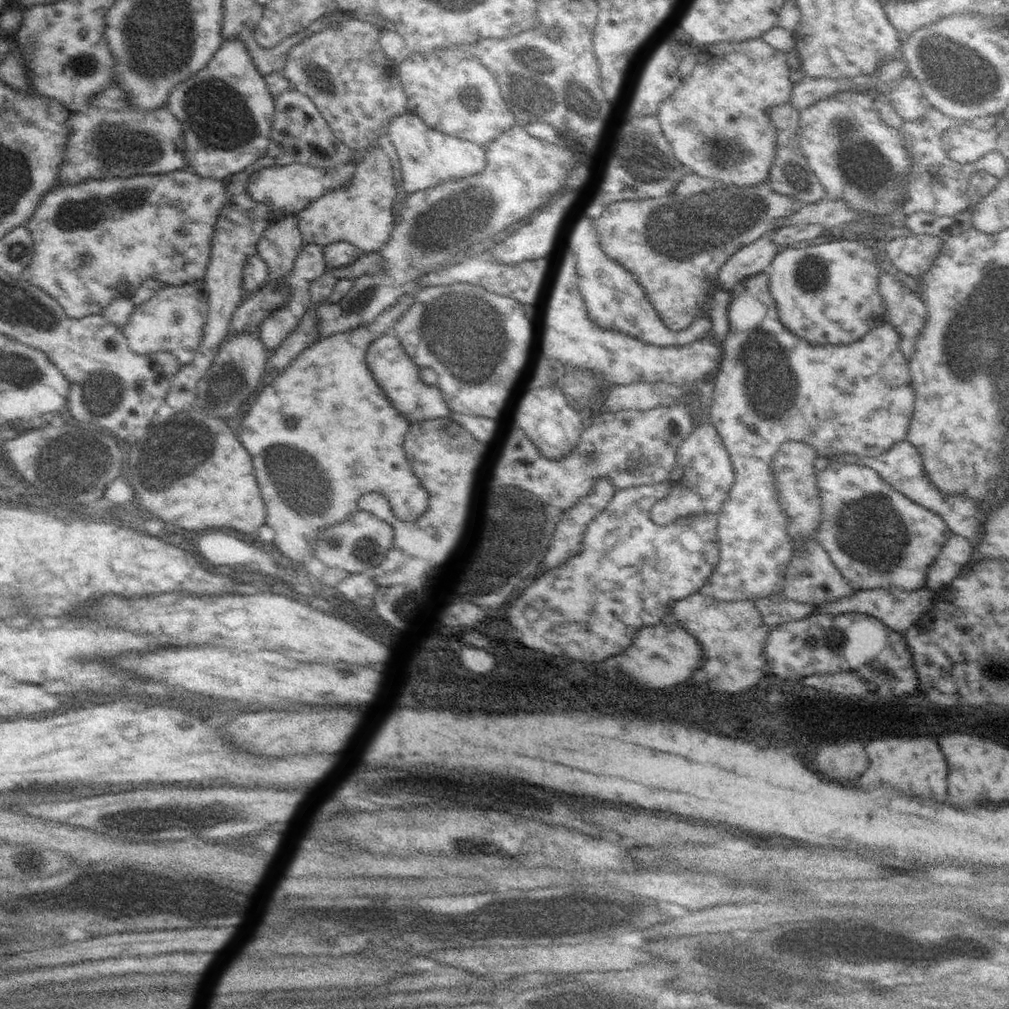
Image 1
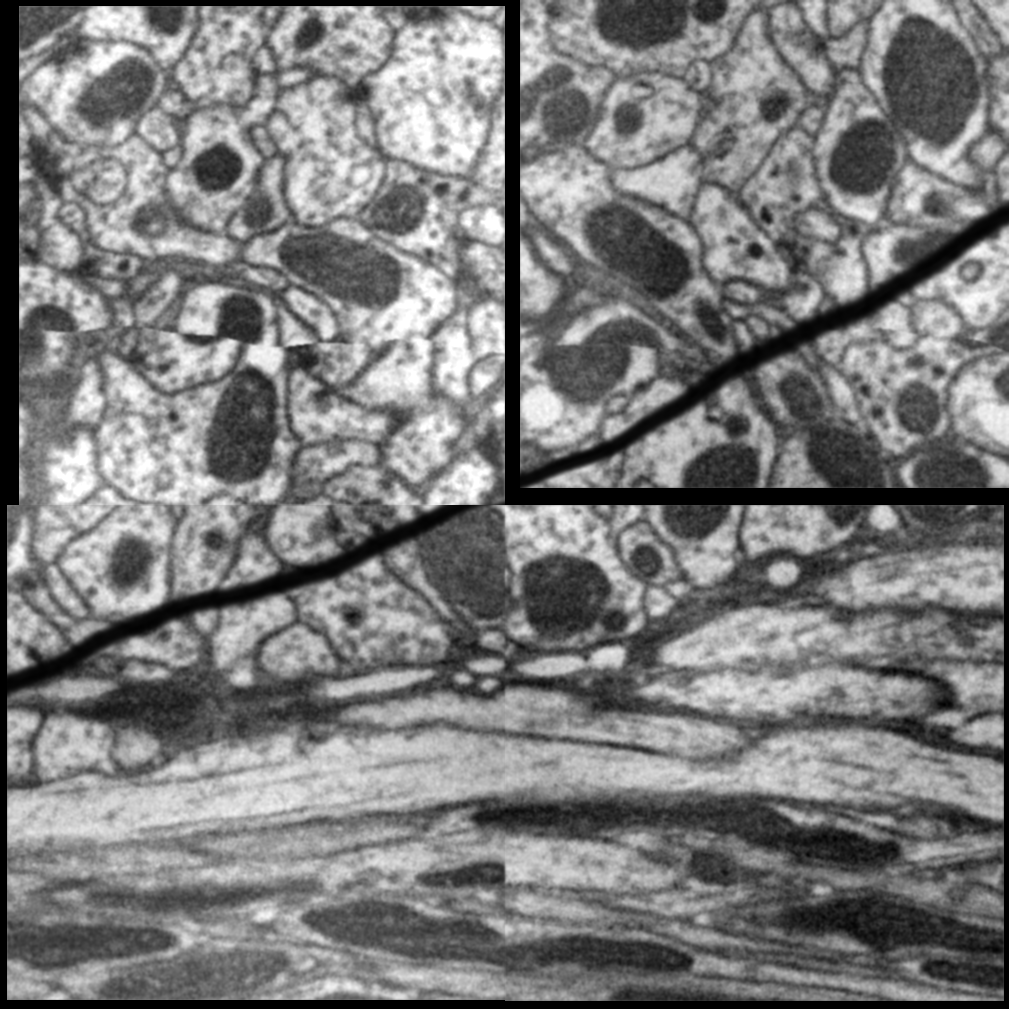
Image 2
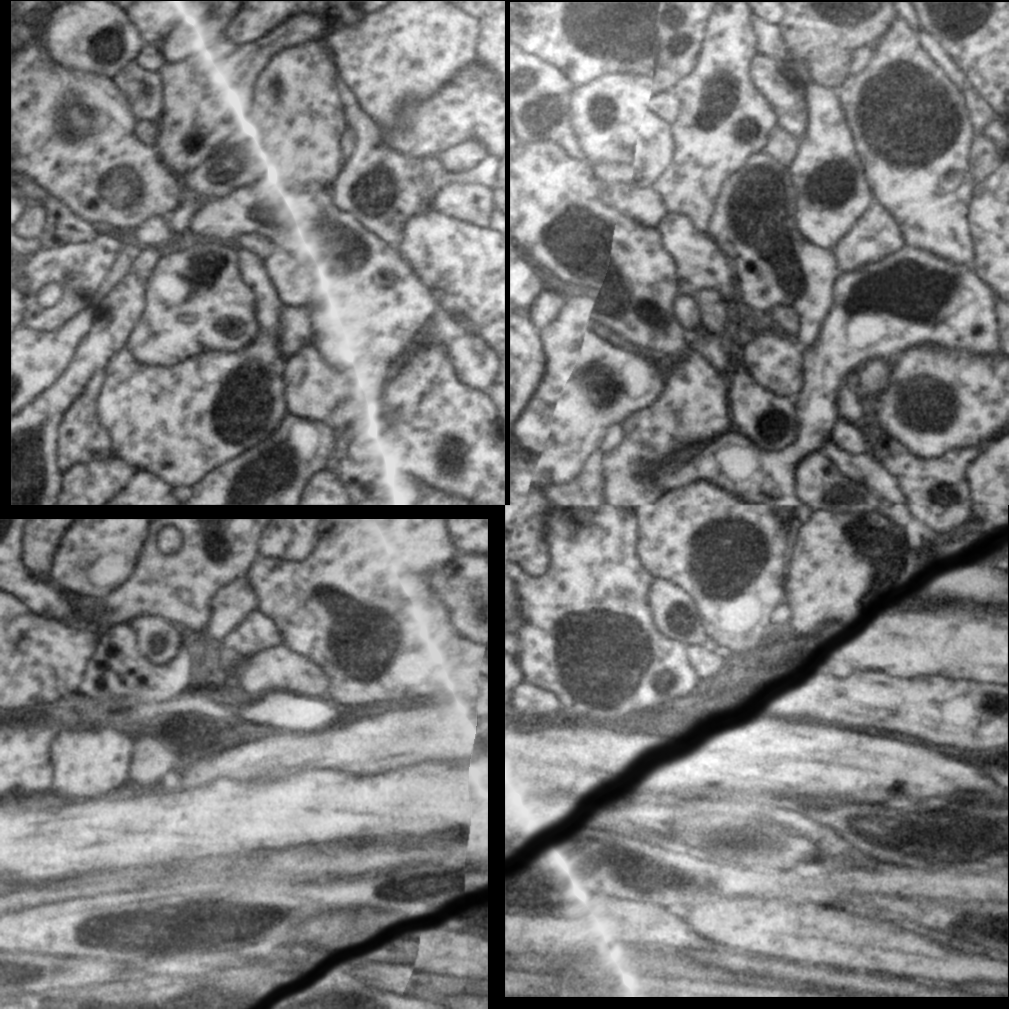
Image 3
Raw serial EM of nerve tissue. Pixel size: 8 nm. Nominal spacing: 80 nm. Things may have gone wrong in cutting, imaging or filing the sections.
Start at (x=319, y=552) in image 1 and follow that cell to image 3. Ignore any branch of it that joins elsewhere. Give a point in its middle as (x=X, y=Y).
(x=674, y=614)

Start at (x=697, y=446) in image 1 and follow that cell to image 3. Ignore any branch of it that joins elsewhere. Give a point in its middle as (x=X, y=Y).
(x=292, y=534)

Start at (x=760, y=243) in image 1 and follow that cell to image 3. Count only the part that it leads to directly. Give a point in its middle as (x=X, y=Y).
(x=291, y=281)

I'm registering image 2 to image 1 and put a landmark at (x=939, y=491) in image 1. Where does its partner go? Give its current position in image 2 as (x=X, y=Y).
(x=64, y=517)

